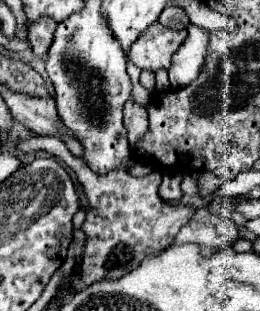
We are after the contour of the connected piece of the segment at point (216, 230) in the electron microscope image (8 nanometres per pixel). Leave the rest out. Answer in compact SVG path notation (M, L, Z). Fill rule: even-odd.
M198 208L192 220L176 234L174 244L194 242L200 246L200 256L212 256L222 248L230 248L238 238L238 230L232 222L210 214L208 208Z

